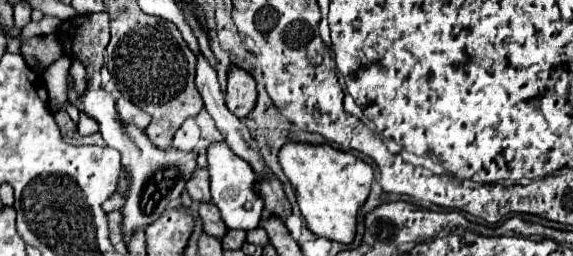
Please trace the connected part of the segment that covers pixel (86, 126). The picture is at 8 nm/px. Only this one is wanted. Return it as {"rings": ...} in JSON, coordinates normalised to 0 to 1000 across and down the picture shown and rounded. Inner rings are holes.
{"rings":[[[138,438],[138,457],[136,516],[140,516],[143,531],[173,512],[173,492],[162,465],[155,461],[145,438]]]}

